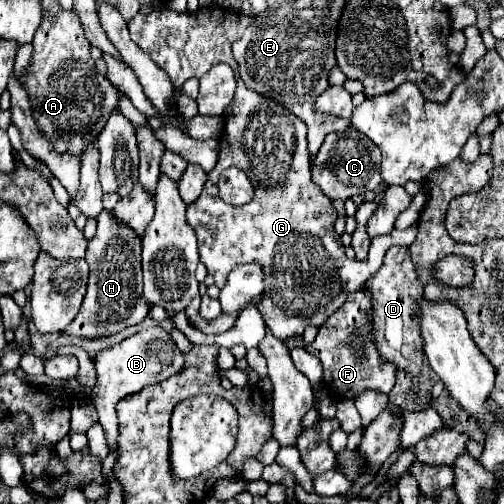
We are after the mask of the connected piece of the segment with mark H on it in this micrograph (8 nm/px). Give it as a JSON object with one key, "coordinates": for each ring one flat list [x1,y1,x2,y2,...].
{"coordinates":[[101,211,97,219,97,235,87,245,85,261,89,263,89,285,79,315,63,335,99,339,119,333,131,325,141,323,149,313,149,303,143,297,143,275,139,267,141,239,127,227,113,227,113,213]]}

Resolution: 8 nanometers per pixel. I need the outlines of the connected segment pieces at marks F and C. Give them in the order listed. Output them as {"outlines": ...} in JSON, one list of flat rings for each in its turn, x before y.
{"outlines":[[[367,289,349,293,343,307,319,327,317,339,307,347,307,351,321,361,323,383,337,395,337,399,351,399,367,389,379,393,389,393,393,389,397,367,379,355,373,341,373,321,369,319,369,311,373,313,373,299]],[[349,127,345,129,345,133,329,133,325,137,319,153,311,159,311,179,315,185,321,187,321,191,329,199,345,201,355,195,365,195,381,183,379,163,381,163,379,147,369,137]]]}

